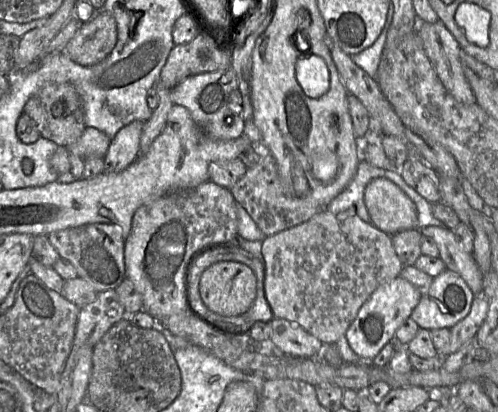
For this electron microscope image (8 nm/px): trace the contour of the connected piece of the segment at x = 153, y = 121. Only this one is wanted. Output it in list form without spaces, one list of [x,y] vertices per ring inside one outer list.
[[[159,81],[154,86],[159,96],[159,104],[152,110],[152,115],[145,122],[140,140],[140,156],[148,152],[153,141],[162,133],[166,126],[168,114],[173,107],[172,90],[166,88]]]

